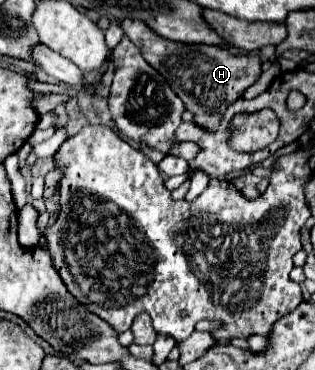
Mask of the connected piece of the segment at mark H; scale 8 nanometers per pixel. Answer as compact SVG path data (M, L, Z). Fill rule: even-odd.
M138 19L122 21L124 33L142 49L144 59L158 69L168 81L172 91L182 99L186 111L194 115L194 123L206 131L216 131L228 105L238 101L242 93L254 85L262 73L260 59L256 55L234 55L228 49L214 45L184 45L154 33L146 23Z

